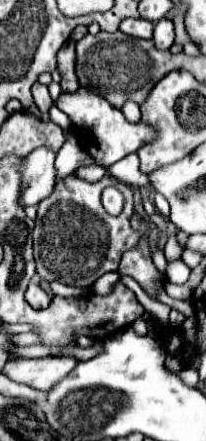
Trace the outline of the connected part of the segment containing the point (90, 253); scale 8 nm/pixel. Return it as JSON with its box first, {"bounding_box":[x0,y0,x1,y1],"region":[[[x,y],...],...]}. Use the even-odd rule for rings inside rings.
{"bounding_box":[34,175,138,287],"region":[[[68,175],[58,181],[54,195],[38,205],[34,227],[34,257],[38,275],[48,281],[60,281],[74,287],[92,287],[98,277],[108,271],[116,271],[122,253],[138,243],[138,233],[130,227],[132,211],[132,189],[114,177],[104,175],[102,181],[88,183],[76,175]],[[108,185],[118,187],[124,195],[124,209],[118,217],[108,215],[100,203],[100,195]]]}

